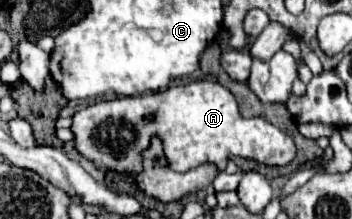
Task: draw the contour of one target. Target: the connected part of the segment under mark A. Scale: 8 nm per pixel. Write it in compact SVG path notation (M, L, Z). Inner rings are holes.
M208 80L144 96L96 102L72 116L70 130L74 132L76 152L104 172L138 174L142 168L142 152L154 134L164 140L170 168L178 172L208 162L224 170L232 156L250 158L266 166L286 166L296 156L296 146L288 134L264 118L242 118L234 94L222 84Z

